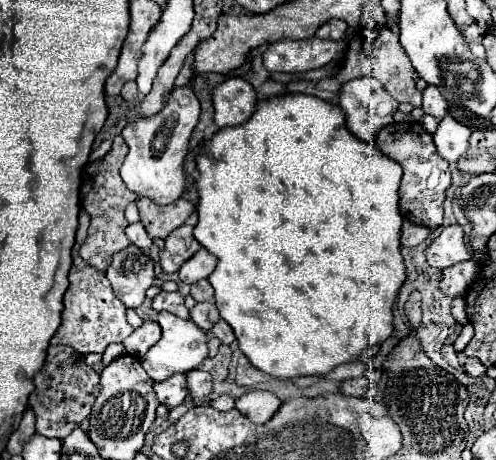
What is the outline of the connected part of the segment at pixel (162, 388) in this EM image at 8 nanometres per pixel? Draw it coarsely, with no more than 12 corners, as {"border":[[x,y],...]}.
{"border":[[186,375],[154,383],[156,397],[168,409],[184,403]]}

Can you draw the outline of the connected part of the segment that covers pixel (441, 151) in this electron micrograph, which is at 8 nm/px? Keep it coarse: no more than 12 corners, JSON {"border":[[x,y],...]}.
{"border":[[450,113],[438,123],[434,145],[448,163],[466,153],[470,129]]}

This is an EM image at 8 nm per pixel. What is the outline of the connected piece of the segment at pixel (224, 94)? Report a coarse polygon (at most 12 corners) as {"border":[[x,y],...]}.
{"border":[[242,77],[222,81],[214,93],[216,127],[244,123],[256,93]]}

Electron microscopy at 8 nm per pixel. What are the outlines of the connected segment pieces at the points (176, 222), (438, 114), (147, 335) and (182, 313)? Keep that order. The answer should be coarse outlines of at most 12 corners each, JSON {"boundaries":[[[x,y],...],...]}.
{"boundaries":[[[180,197],[170,205],[136,201],[146,233],[166,239],[192,213]],[[432,85],[424,89],[422,111],[442,119],[448,105]],[[144,321],[122,341],[126,353],[142,357],[160,337],[156,321]],[[158,293],[152,307],[188,319],[184,297],[178,293]]]}

